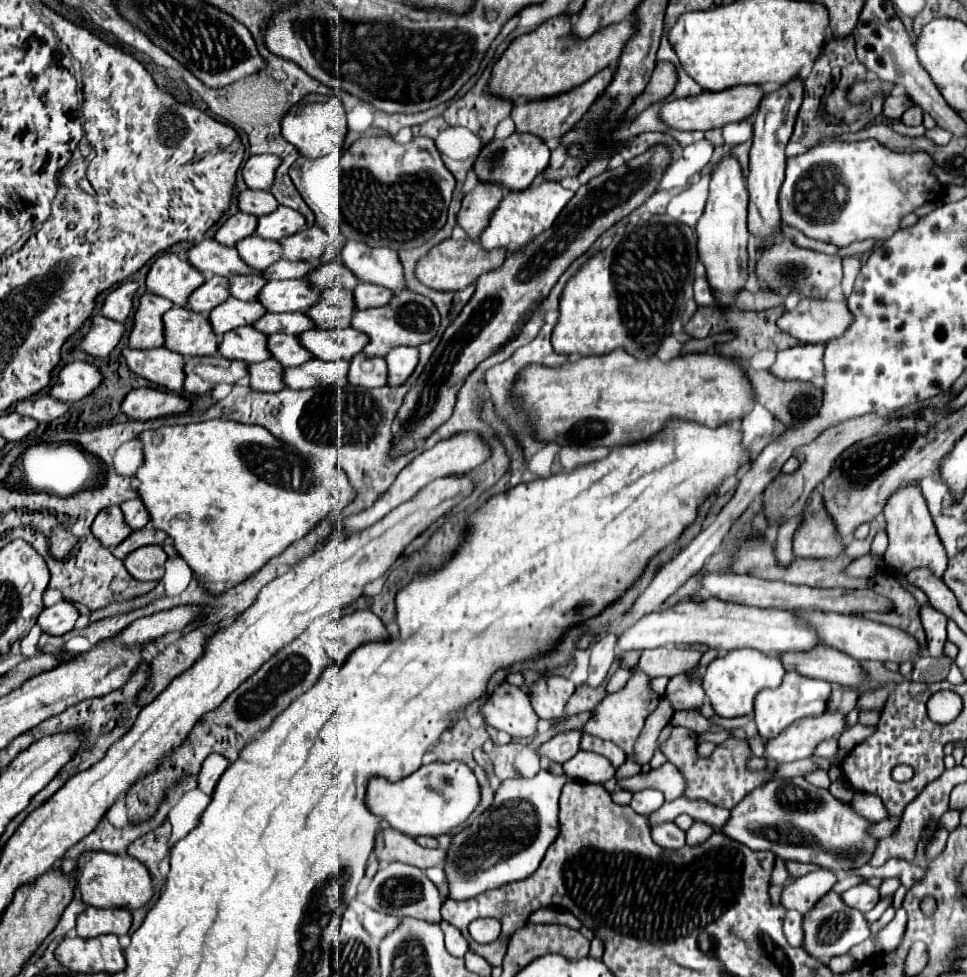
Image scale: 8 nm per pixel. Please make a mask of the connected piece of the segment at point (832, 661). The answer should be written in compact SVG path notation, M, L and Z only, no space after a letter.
M817 646L809 652L787 652L781 656L787 672L795 670L809 678L819 678L841 686L861 686L865 682L865 670L859 660L845 652Z

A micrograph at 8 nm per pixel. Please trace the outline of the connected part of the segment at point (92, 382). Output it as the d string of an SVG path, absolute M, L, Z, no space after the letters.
M75 360L65 364L57 374L57 384L49 390L49 394L61 402L73 404L87 394L91 394L101 382L101 374L93 364L83 360Z

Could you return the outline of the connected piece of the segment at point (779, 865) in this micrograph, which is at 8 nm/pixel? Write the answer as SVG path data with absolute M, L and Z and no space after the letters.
M777 858L777 860L775 860L775 868L773 868L773 874L771 874L771 884L783 884L787 878L789 878L789 874L787 874L785 862L783 862L781 858Z

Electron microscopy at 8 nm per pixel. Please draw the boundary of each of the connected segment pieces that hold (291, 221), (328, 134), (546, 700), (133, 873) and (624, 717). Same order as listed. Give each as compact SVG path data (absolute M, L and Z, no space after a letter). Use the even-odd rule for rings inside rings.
M279 206L277 210L273 210L273 214L269 216L259 216L257 218L257 236L267 238L267 240L283 240L291 234L295 234L301 226L305 224L305 218L287 206Z
M333 96L327 102L309 102L303 104L297 112L289 112L281 122L281 134L299 150L299 154L307 158L325 156L333 148L343 148L343 140L347 134L347 118L341 96Z
M543 676L535 682L531 704L543 720L563 720L567 700L573 696L575 684L561 676Z
M91 852L89 862L85 856L79 856L77 868L79 868L77 886L81 890L81 900L89 906L137 910L143 908L153 898L153 882L149 870L137 858L115 856L107 852Z
M635 672L633 678L625 684L625 688L621 688L615 694L607 694L605 700L601 700L601 704L597 706L597 714L583 726L585 732L589 734L597 734L605 740L613 740L615 744L619 744L619 748L625 752L625 762L621 764L621 768L617 768L617 778L625 778L625 776L635 776L641 772L641 764L633 758L635 754L635 742L639 738L639 732L643 728L643 720L639 718L639 708L655 708L659 702L657 694L649 688L649 676ZM599 708L601 708L601 728L599 728Z

